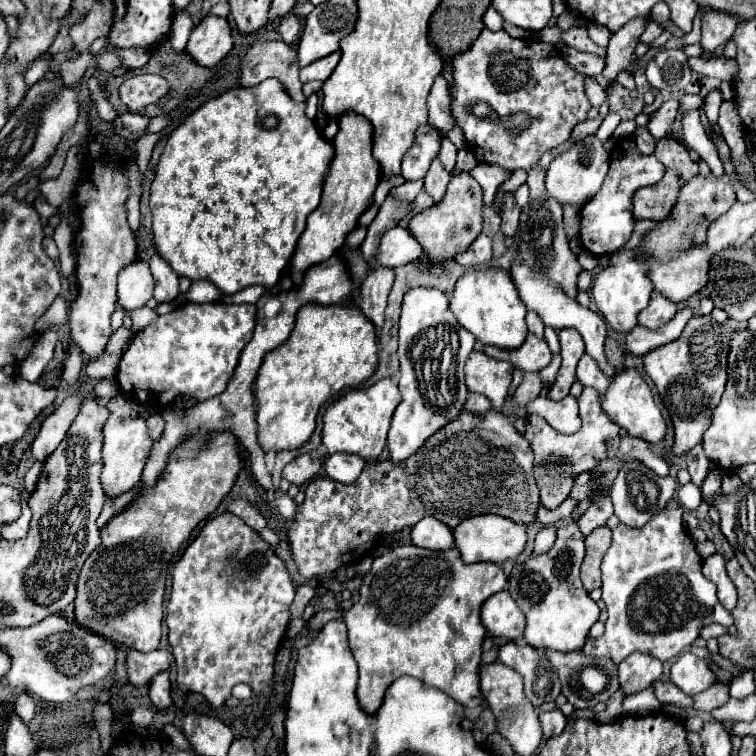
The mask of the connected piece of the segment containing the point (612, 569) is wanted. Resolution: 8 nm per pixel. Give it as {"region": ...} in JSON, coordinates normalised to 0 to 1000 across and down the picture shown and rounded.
{"region":[[[888,660],[856,694],[840,700],[819,692],[811,700],[811,718],[795,747],[795,779],[806,816],[800,837],[792,845],[776,845],[774,866],[806,866],[821,877],[835,861],[851,861],[882,874],[911,856],[933,827],[970,827],[967,811],[948,792],[946,771],[927,758],[927,737],[901,681],[901,665]]]}

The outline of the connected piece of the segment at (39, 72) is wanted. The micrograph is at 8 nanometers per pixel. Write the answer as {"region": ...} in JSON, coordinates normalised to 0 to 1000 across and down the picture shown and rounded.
{"region":[[[60,75],[60,78],[49,78],[44,86],[41,86],[41,91],[36,94],[36,110],[49,110],[49,107],[54,107],[57,102],[60,102],[60,97],[67,91],[67,75]]]}

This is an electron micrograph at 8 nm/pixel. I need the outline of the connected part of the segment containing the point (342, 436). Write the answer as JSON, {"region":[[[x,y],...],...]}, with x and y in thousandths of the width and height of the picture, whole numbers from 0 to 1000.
{"region":[[[504,501],[485,515],[464,515],[427,549],[427,589],[433,599],[467,599],[478,607],[499,607],[512,586],[517,549],[528,536],[528,515],[517,501]]]}

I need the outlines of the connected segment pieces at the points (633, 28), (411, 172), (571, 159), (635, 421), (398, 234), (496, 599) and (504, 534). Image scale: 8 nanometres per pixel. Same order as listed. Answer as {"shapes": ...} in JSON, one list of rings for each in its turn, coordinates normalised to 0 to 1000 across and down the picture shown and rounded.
{"shapes":[[[[840,22],[827,36],[821,36],[816,44],[808,46],[808,54],[803,62],[803,78],[800,78],[803,86],[798,94],[798,99],[806,102],[806,107],[811,107],[813,99],[829,89],[840,91],[837,67],[858,28],[861,28],[861,22]]],[[[570,163],[554,165],[549,189],[533,208],[533,218],[530,218],[530,229],[538,239],[562,234],[570,213],[575,210],[575,205],[581,205],[583,184],[586,184],[586,176],[575,165],[570,165]]],[[[779,179],[769,187],[763,187],[755,197],[747,202],[739,202],[724,224],[724,253],[729,261],[739,263],[739,269],[763,271],[771,274],[795,247],[800,231],[806,226],[806,200],[800,197],[798,187]]],[[[827,488],[816,493],[813,504],[808,504],[803,520],[795,525],[795,538],[803,546],[808,557],[813,557],[819,565],[829,567],[832,575],[848,578],[856,586],[872,586],[882,573],[882,560],[872,544],[872,538],[864,530],[864,520],[853,501],[840,488]]],[[[520,300],[507,311],[507,321],[501,324],[501,348],[512,353],[530,353],[546,345],[560,343],[560,324],[533,300]]],[[[660,782],[639,798],[636,821],[652,843],[668,843],[673,848],[687,848],[694,835],[694,813],[673,782]]],[[[634,681],[615,687],[602,702],[602,724],[610,729],[612,745],[631,745],[631,742],[649,742],[649,745],[665,745],[673,739],[684,739],[694,721],[697,721],[697,697],[689,692],[681,692],[673,684],[663,681]]]]}

